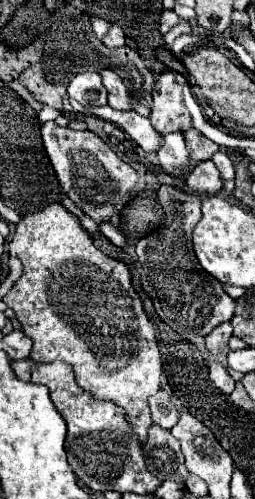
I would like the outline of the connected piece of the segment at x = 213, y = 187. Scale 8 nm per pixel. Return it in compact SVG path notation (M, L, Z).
M212 159L198 163L186 177L186 183L192 191L198 191L198 193L216 193L222 189L222 179Z

